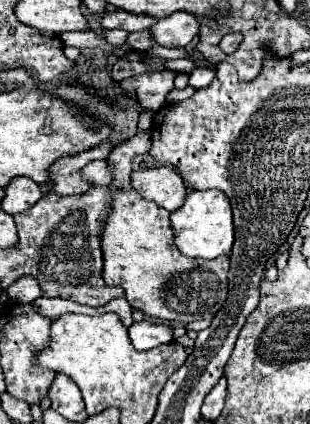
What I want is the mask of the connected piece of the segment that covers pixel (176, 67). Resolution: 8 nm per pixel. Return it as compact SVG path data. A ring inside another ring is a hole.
M174 59L174 61L166 61L164 67L168 71L192 71L194 69L194 63L188 61L188 59Z

